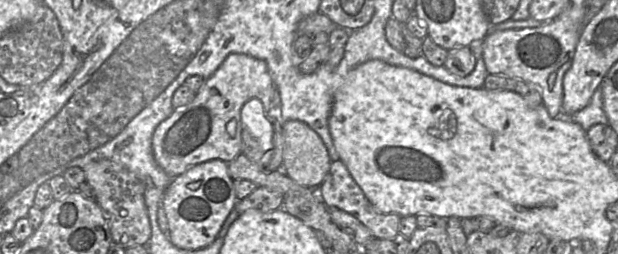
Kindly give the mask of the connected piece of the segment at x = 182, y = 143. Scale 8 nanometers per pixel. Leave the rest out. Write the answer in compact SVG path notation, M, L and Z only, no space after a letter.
M243 53L229 54L214 74L205 80L194 100L175 108L155 129L152 138L155 161L171 178L209 160L232 162L242 154L243 106L257 98L269 118L273 92L273 80L264 60Z

